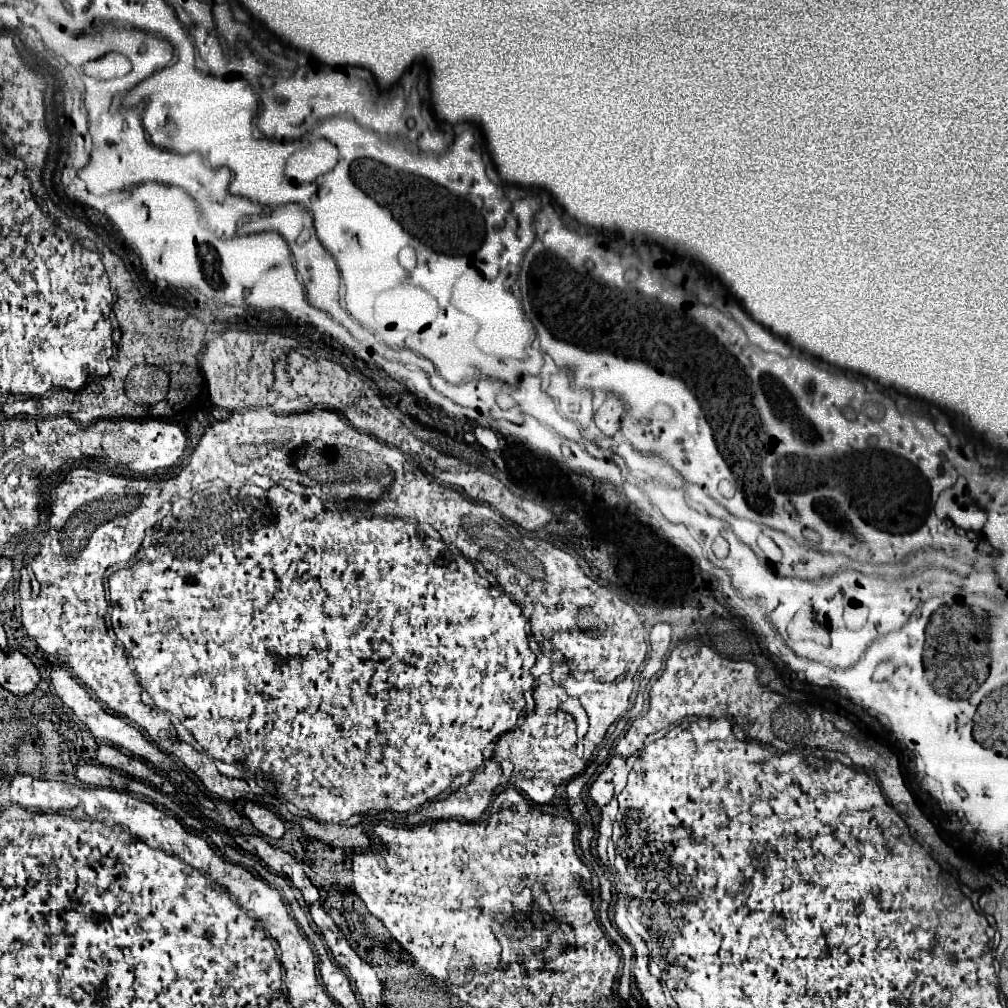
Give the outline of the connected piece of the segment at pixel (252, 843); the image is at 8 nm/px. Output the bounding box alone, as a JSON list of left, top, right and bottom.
[235,836,319,902]

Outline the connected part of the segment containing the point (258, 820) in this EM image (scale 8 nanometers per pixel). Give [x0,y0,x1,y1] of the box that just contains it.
[243,802,285,838]

